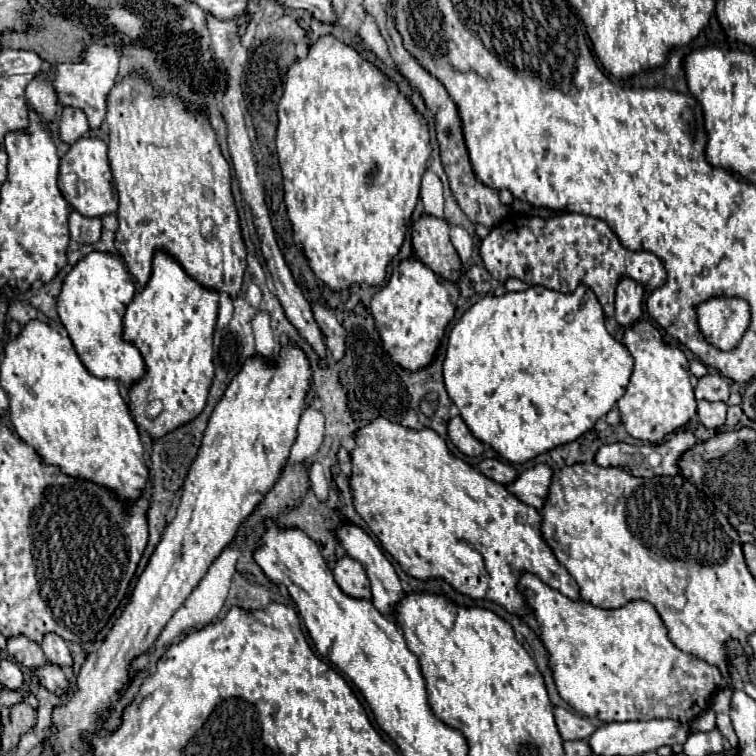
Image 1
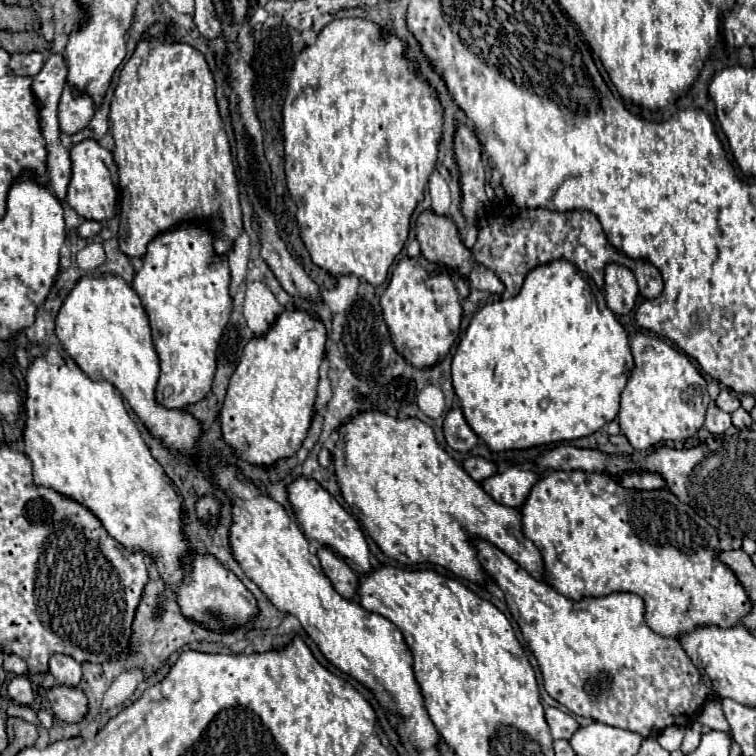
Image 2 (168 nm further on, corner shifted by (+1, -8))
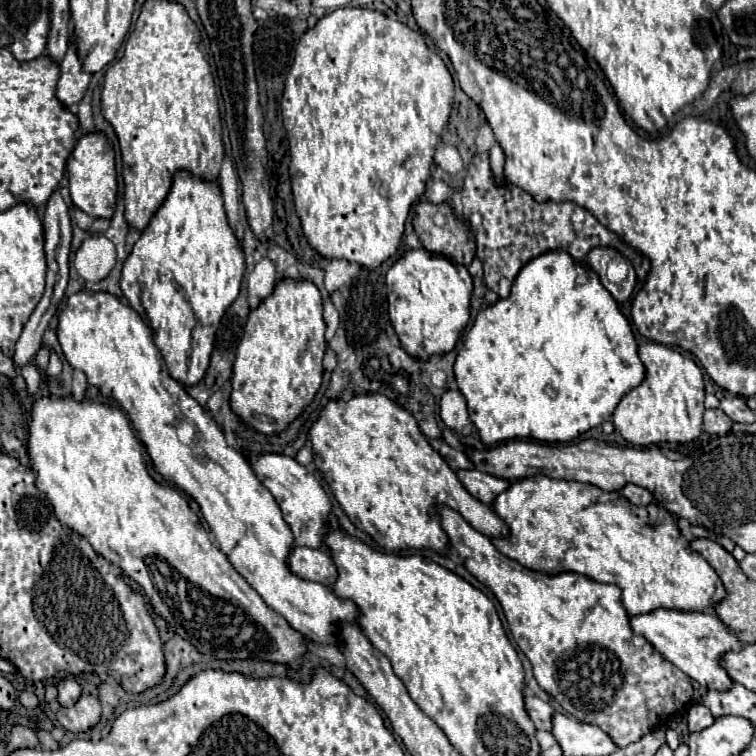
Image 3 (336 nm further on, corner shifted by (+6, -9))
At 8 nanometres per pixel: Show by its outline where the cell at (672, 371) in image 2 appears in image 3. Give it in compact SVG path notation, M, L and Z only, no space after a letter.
M652 341L640 345L638 355L646 367L646 377L618 403L612 415L616 431L632 445L694 441L702 433L704 413L704 379L700 367L692 357Z

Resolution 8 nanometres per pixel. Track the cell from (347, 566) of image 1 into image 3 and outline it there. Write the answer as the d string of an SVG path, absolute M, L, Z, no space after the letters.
M294 547L290 553L290 569L302 579L316 581L322 585L334 585L338 579L338 569L326 551L314 551L308 547Z

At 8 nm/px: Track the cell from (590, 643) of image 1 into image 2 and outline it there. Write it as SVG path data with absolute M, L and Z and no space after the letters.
M473 538L473 544L477 548L479 564L503 590L509 612L517 620L529 650L539 662L547 694L569 712L593 718L601 724L637 732L643 738L655 738L667 726L685 726L697 718L711 690L703 684L699 670L683 652L681 644L675 638L657 636L657 632L645 624L645 604L637 594L613 592L599 598L585 596L583 600L571 600L547 582L533 578L491 542Z

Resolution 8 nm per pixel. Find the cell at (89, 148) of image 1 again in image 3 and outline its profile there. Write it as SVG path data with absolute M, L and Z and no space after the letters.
M88 133L82 135L72 149L68 163L68 183L70 183L70 197L74 207L80 211L88 213L90 217L106 217L110 219L114 215L114 205L116 205L116 193L118 193L118 183L116 183L116 167L114 167L114 147L102 133Z

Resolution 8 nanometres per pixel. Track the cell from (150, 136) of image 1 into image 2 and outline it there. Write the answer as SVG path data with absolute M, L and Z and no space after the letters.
M153 24L145 34L143 40L137 44L133 56L125 62L125 66L121 68L119 74L119 82L111 100L111 132L115 138L115 162L119 168L119 188L121 188L121 226L119 226L119 246L127 256L143 256L147 250L147 244L161 232L177 226L179 222L185 220L203 220L203 218L211 218L213 220L213 228L217 230L217 240L215 240L215 250L219 254L227 254L231 250L233 240L239 236L241 232L241 206L239 206L239 192L237 192L237 178L235 178L235 168L233 168L233 160L231 160L231 148L229 148L229 140L227 134L223 130L223 122L219 116L219 108L217 108L217 100L215 100L215 82L213 82L213 74L205 62L205 56L195 50L189 44L183 42L175 42L175 40L167 40L165 36L165 24Z

